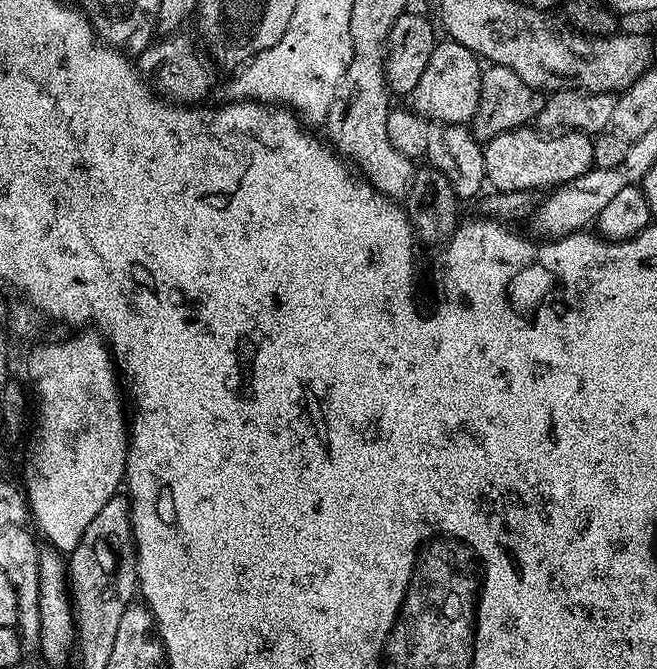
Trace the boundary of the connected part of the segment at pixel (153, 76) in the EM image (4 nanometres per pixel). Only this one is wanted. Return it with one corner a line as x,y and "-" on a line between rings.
168,34
157,39
149,44
146,51
139,53
135,65
137,72
163,99
188,106
203,101
200,99
215,86
217,69
202,51
201,45
184,35

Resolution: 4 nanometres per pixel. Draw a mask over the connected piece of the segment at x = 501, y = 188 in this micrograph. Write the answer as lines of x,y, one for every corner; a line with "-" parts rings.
532,126
506,130
483,145
484,179
498,192
535,192
568,184
594,167
592,141
586,132
541,134

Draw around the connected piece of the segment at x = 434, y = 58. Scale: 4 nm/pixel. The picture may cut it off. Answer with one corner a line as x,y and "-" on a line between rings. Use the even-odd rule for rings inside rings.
441,39
434,54
430,54
430,63
426,65
418,86
414,86
410,93
412,111
429,122
467,125
478,110
481,71
482,64
476,53
466,50
466,46
456,40

